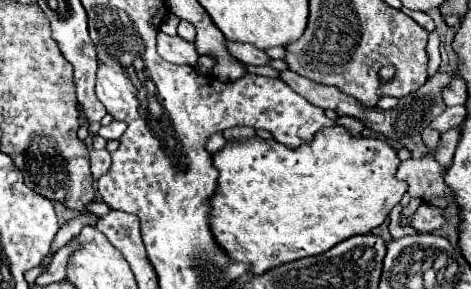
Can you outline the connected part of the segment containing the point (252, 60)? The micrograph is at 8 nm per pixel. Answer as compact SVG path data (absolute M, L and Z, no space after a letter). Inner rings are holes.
M227 43L227 49L231 51L231 55L235 59L239 59L241 63L249 63L249 65L267 65L269 57L265 55L265 51L259 51L255 47L247 47L247 43Z

